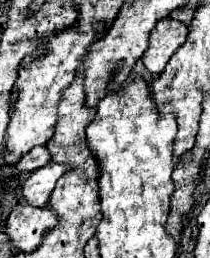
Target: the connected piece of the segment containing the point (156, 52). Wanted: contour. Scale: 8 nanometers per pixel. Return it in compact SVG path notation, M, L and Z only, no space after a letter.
M174 17L160 19L156 27L150 31L150 45L142 55L144 67L154 75L162 73L168 59L186 41L186 35L188 35L188 27L182 21Z

